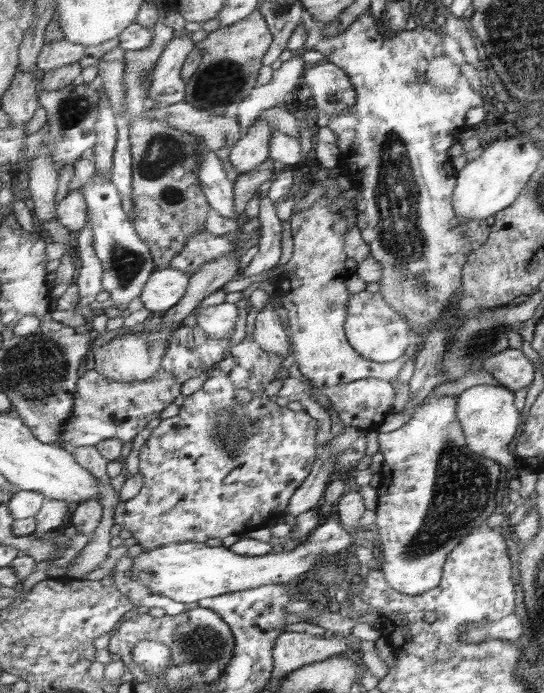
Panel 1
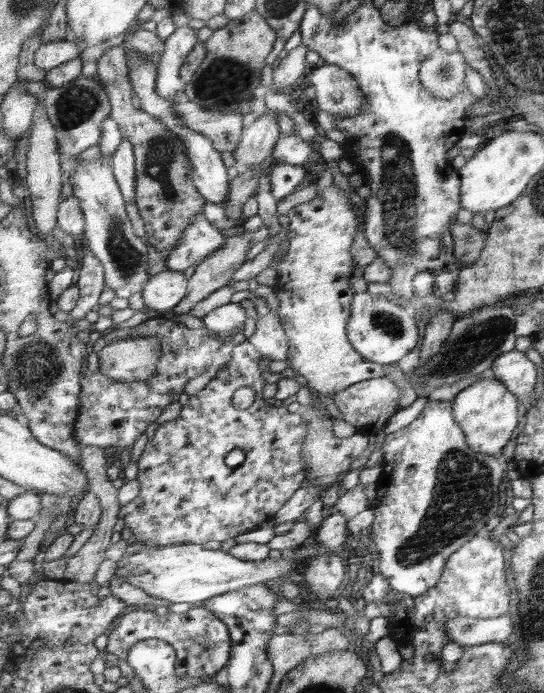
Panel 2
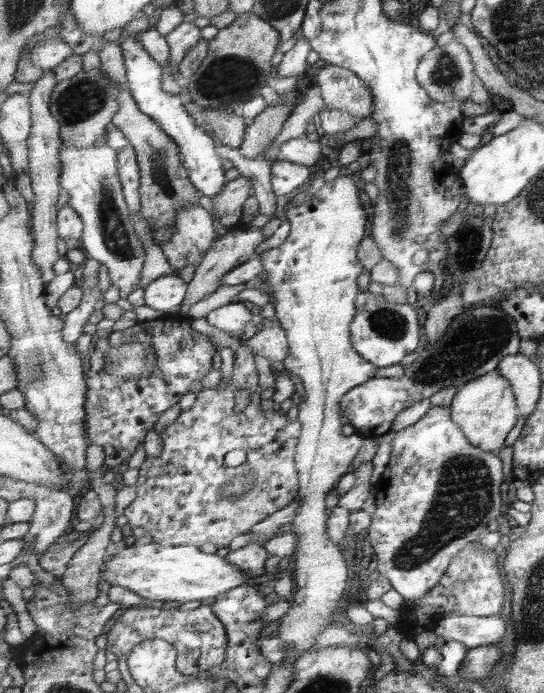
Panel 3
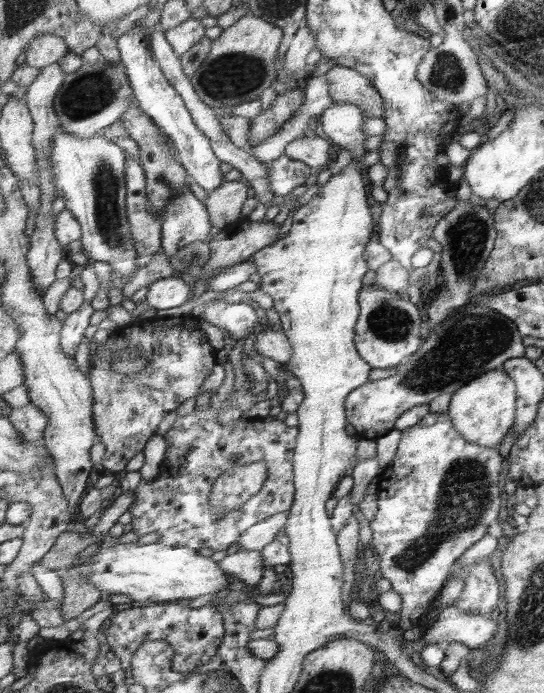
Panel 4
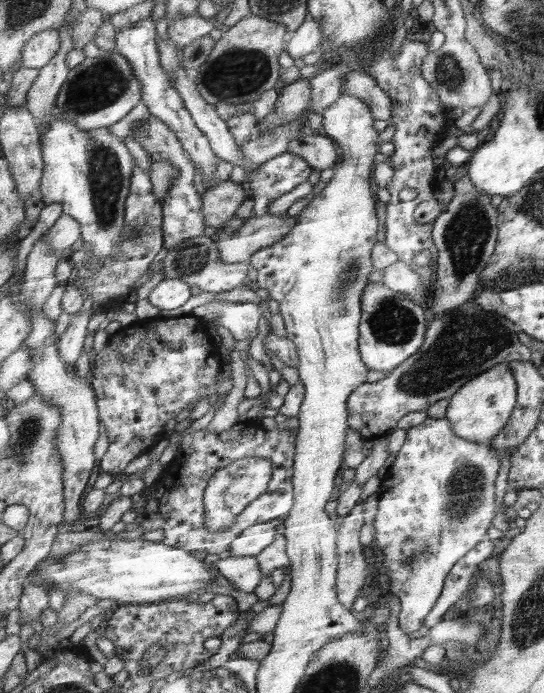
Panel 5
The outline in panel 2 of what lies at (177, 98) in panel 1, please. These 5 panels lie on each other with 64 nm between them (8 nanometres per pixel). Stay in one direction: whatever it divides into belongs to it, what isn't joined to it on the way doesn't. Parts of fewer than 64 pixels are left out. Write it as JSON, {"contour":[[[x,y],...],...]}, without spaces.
{"contour":[[[191,26],[179,27],[174,34],[167,38],[163,59],[157,62],[158,66],[158,96],[170,102],[185,103],[187,85],[181,78],[181,68],[189,54],[200,42],[197,40],[197,31]]]}

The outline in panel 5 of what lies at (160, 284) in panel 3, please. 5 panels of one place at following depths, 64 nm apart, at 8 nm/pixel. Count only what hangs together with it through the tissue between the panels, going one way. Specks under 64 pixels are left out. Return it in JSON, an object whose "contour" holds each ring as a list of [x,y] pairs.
{"contour":[[[165,277],[150,292],[148,300],[159,310],[177,310],[193,296],[191,285],[179,278]]]}

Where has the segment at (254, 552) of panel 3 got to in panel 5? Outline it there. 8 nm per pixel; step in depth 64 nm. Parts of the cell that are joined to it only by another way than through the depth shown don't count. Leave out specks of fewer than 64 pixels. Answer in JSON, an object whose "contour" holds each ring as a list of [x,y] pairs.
{"contour":[[[229,556],[219,560],[215,566],[217,570],[240,593],[254,594],[255,588],[261,584],[263,578],[256,557]]]}

